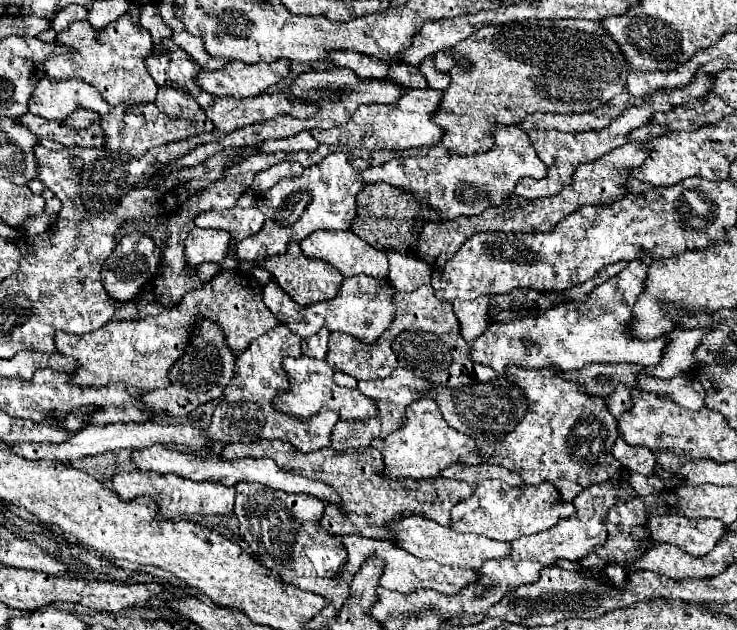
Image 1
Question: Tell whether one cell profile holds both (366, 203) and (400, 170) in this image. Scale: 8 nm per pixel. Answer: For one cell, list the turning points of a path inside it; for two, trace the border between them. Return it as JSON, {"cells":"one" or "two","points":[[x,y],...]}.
{"cells":"two","points":[[364,187],[369,184],[387,183],[395,188],[399,188],[399,190],[410,192],[410,195],[417,202],[430,206],[437,212],[439,220]]}

